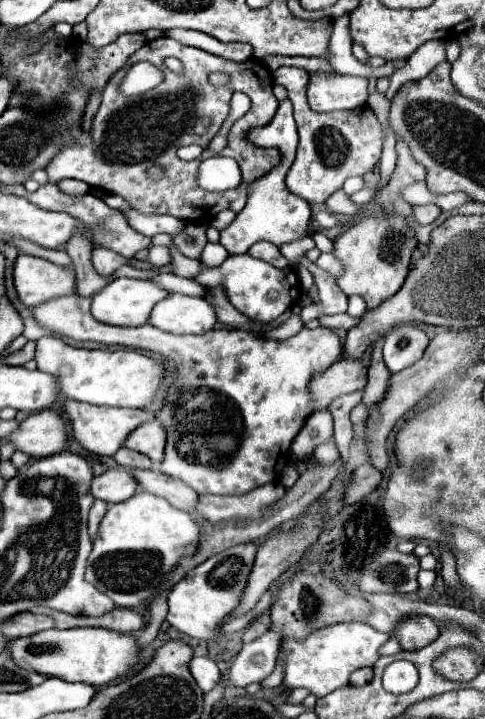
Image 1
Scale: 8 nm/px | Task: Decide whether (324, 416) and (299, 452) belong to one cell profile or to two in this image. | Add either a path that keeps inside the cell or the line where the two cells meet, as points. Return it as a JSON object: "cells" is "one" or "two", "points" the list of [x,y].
{"cells":"one","points":[[305,432]]}

